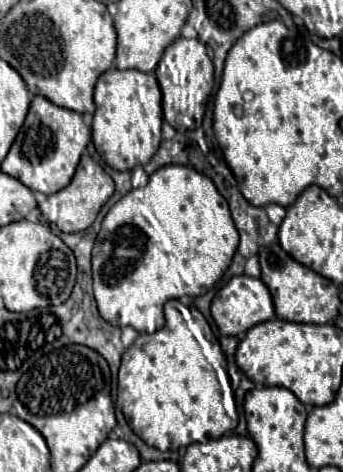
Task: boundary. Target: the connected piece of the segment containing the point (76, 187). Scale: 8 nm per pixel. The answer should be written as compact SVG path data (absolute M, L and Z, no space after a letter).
M83 155L71 183L65 189L61 189L59 193L49 195L47 201L41 203L39 207L41 207L46 221L49 224L57 225L59 231L77 233L77 231L85 231L95 221L99 209L113 195L113 191L115 191L113 179L103 171L103 167L99 163L95 163L89 155Z

